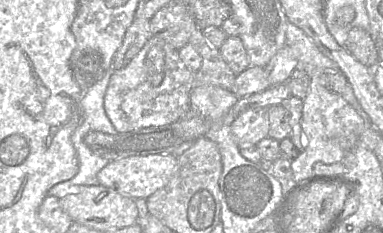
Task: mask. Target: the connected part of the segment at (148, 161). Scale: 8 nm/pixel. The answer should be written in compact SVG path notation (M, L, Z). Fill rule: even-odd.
M175 154L129 156L110 161L98 173L100 185L131 198L147 198L168 184L175 170Z

